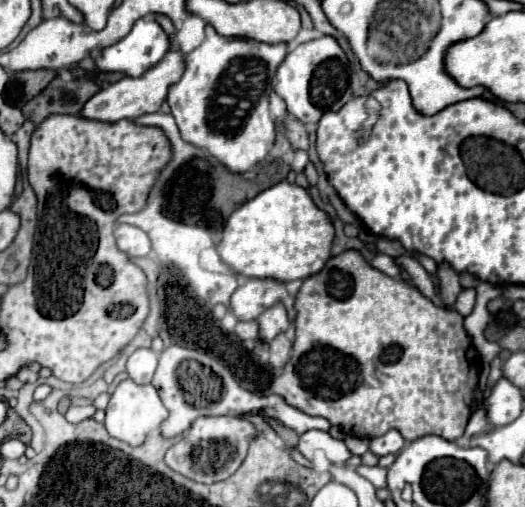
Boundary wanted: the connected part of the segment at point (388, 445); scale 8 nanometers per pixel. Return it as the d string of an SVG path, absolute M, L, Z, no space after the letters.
M388 431L382 437L376 437L370 441L370 451L376 455L388 455L388 453L398 453L404 447L404 439L398 431Z

